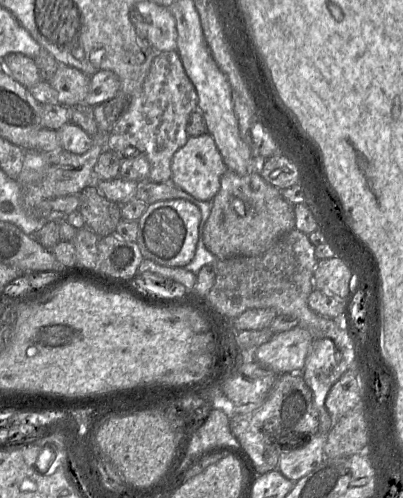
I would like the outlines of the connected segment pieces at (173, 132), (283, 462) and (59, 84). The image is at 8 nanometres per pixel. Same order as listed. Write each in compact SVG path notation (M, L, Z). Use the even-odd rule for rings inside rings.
M157 52L141 91L127 101L126 109L107 133L106 149L124 159L144 155L150 165L148 180L157 184L170 182L172 158L187 142L187 123L196 110L197 91L178 52Z
M316 433L300 447L281 453L277 470L292 482L297 482L317 469L325 460L324 447L328 434Z
M60 65L49 82L57 92L58 103L70 107L85 102L90 76L77 68Z

